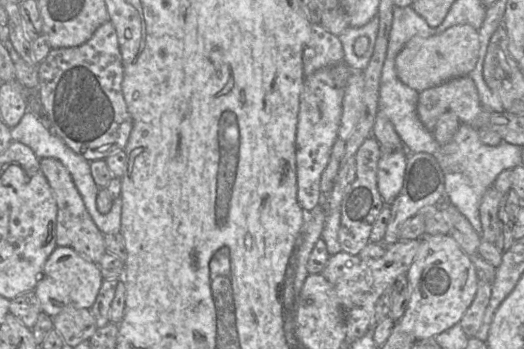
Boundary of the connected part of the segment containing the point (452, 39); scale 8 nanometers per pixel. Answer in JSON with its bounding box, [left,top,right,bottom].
[395,24,479,93]

